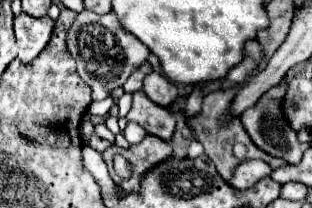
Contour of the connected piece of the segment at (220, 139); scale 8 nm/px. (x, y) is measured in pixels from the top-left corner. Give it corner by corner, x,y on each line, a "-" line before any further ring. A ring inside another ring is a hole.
234,87
234,89
228,89
228,91
214,91
214,93
206,95
206,97
204,97
202,113
196,115
196,117
190,121
192,127
194,127
194,131
196,131
196,139
204,145
204,153
214,161
214,165
216,165
216,169
218,169
218,173
222,175
224,181
228,181
228,179
232,177
234,167
240,163
240,159
238,159
238,157
234,155
234,151
232,151
236,143
242,143
242,145
246,147
248,159
264,159
264,161
270,161
270,155
264,153
264,151
260,151
260,149
248,139
248,135
246,135
246,131
244,131
240,119
234,119
232,123
228,123
228,125
224,125
224,127
220,125
220,117
222,117
222,113
226,111
226,107
230,107
230,101
232,101
232,95
234,95
234,93
236,93
236,87

